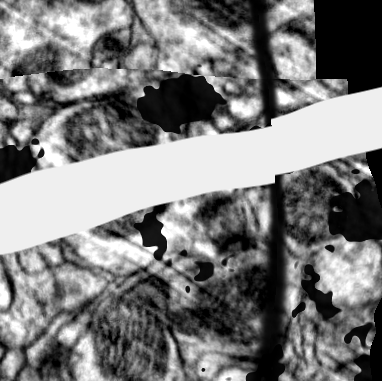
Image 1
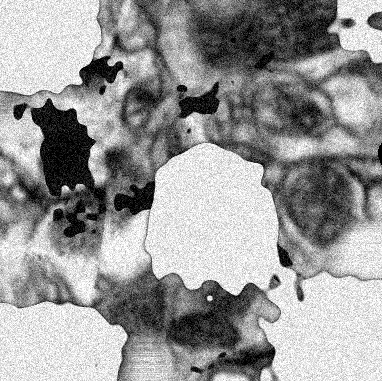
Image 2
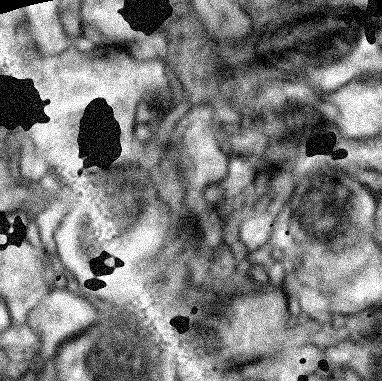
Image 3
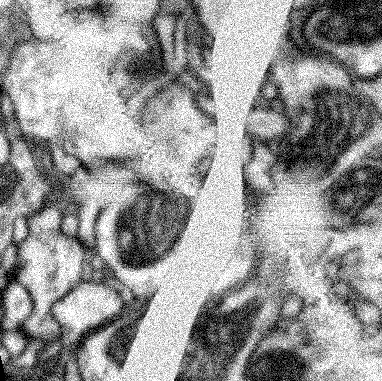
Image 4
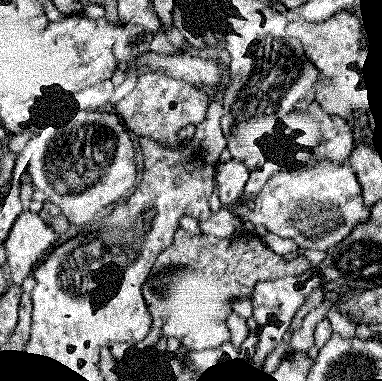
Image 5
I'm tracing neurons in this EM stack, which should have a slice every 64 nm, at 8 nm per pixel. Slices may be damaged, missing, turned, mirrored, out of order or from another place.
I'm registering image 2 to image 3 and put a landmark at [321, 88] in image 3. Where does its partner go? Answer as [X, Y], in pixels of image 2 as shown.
[311, 76]

